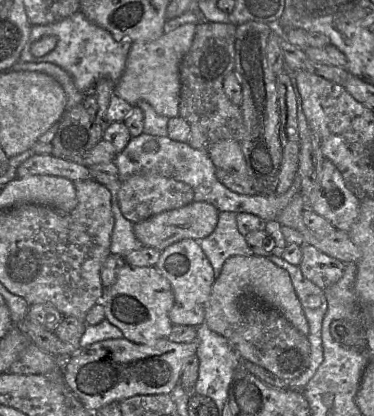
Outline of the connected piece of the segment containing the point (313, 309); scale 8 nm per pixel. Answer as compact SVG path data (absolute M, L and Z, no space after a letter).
M270 255L268 259L289 273L292 285L309 324L309 333L307 335L311 346L309 365L301 376L289 380L286 388L302 390L314 376L324 359L321 330L322 321L328 308L328 302L325 292L307 280L303 276L299 266L294 266L275 255Z

